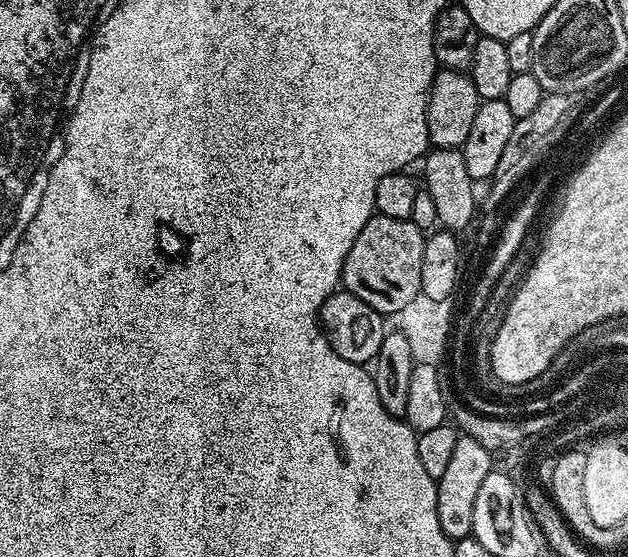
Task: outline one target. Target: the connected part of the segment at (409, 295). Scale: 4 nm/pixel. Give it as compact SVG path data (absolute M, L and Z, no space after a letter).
M380 213L370 217L353 241L341 270L341 287L383 316L399 315L421 288L425 233L409 218L390 218Z

